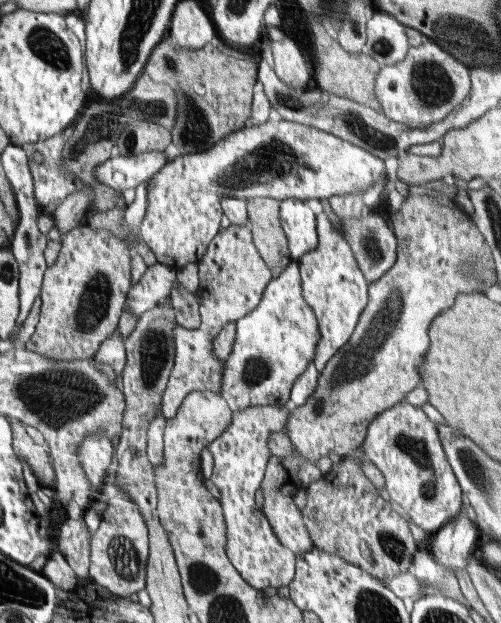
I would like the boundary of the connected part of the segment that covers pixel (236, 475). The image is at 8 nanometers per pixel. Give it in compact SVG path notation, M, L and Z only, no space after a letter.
M255 405L232 412L232 415L229 426L225 427L225 430L215 440L206 445L207 449L214 454L215 459L215 467L210 479L221 492L223 513L227 513L227 533L231 533L231 545L227 549L231 549L231 561L235 561L235 569L239 569L238 572L243 573L243 577L247 577L247 581L251 581L255 589L264 590L269 586L276 588L282 585L288 586L297 571L297 557L279 540L278 534L274 532L274 526L267 520L267 514L257 508L255 493L261 488L267 465L273 455L269 444L270 435L271 433L285 434L290 421L290 410L285 406Z

